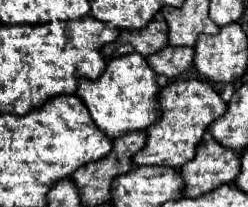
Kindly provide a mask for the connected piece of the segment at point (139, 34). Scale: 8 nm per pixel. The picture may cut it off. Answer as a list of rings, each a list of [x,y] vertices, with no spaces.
[[[152,20],[146,28],[134,32],[122,32],[112,44],[102,48],[106,58],[116,58],[122,54],[138,52],[142,56],[150,56],[168,46],[168,24],[164,20]]]

